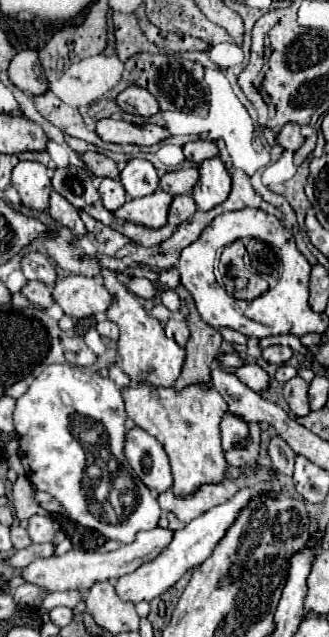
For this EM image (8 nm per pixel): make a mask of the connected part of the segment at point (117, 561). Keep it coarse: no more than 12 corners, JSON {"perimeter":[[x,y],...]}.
{"perimeter":[[171,529],[137,533],[117,551],[37,559],[23,577],[47,591],[85,595],[153,561]]}

